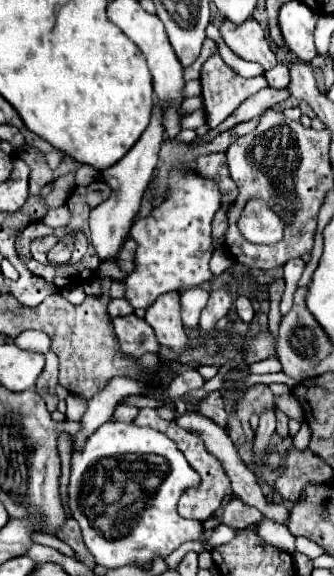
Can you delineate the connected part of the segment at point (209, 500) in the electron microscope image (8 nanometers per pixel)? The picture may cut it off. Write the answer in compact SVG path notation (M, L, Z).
M140 409L140 411L138 411L138 417L134 419L134 425L152 427L152 429L156 429L156 431L162 431L162 433L168 435L168 437L178 445L178 449L184 453L184 457L188 459L190 467L200 475L200 483L198 483L198 487L184 491L184 495L182 495L180 501L178 501L178 513L180 513L182 517L186 517L186 519L206 521L206 519L218 509L222 497L228 495L228 493L232 493L230 481L226 479L226 473L222 471L222 467L218 467L218 459L212 459L212 455L204 449L204 443L202 443L202 439L198 439L198 435L190 435L190 431L184 431L182 427L178 427L176 421L160 419L154 409Z

